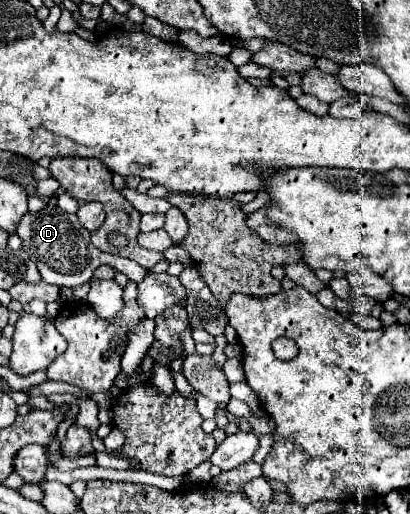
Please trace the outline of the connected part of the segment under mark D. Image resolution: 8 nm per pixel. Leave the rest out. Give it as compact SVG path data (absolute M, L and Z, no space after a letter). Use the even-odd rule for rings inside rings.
M45 207L35 215L27 213L17 227L17 235L23 239L23 251L37 265L43 281L57 287L77 287L91 281L93 271L99 265L111 265L135 283L141 283L141 279L145 279L145 275L149 273L145 267L141 267L131 259L109 255L93 247L89 231L81 227L81 223L77 221L77 215L69 215L59 207Z

